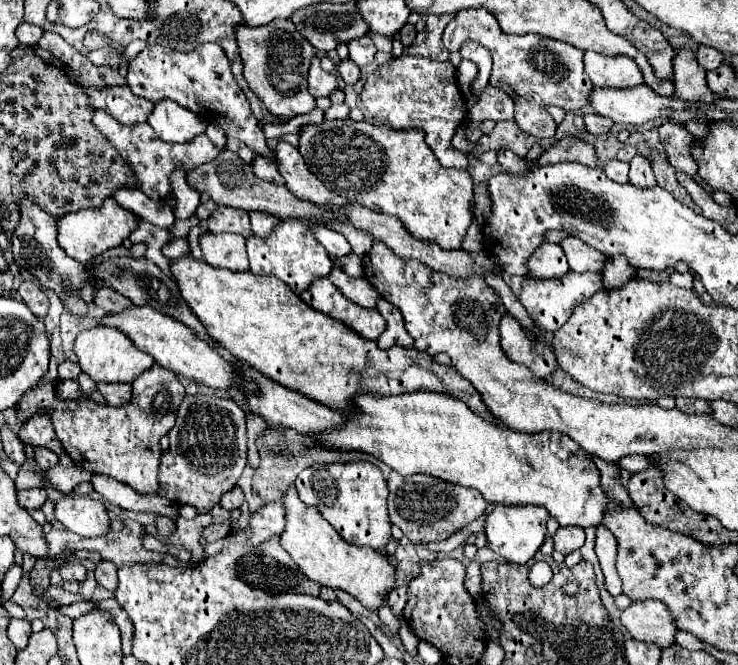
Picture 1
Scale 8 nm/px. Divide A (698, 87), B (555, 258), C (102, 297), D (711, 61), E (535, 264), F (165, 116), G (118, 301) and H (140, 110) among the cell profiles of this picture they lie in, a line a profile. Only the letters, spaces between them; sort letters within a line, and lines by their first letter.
A
B E
C G
D
F
H

